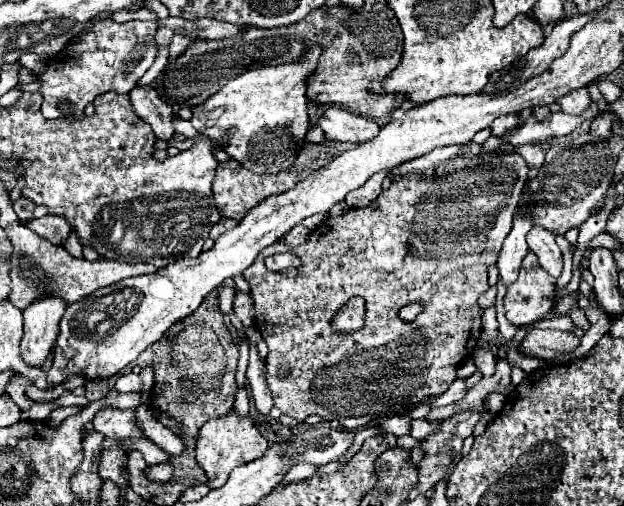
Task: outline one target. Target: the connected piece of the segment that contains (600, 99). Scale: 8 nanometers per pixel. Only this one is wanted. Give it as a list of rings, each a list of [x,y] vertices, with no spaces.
[[[590,83],[586,86],[588,89],[589,95],[592,100],[596,101],[599,104],[599,110],[604,112],[608,109],[608,102],[606,101],[605,97],[600,93],[598,87],[594,83]]]

